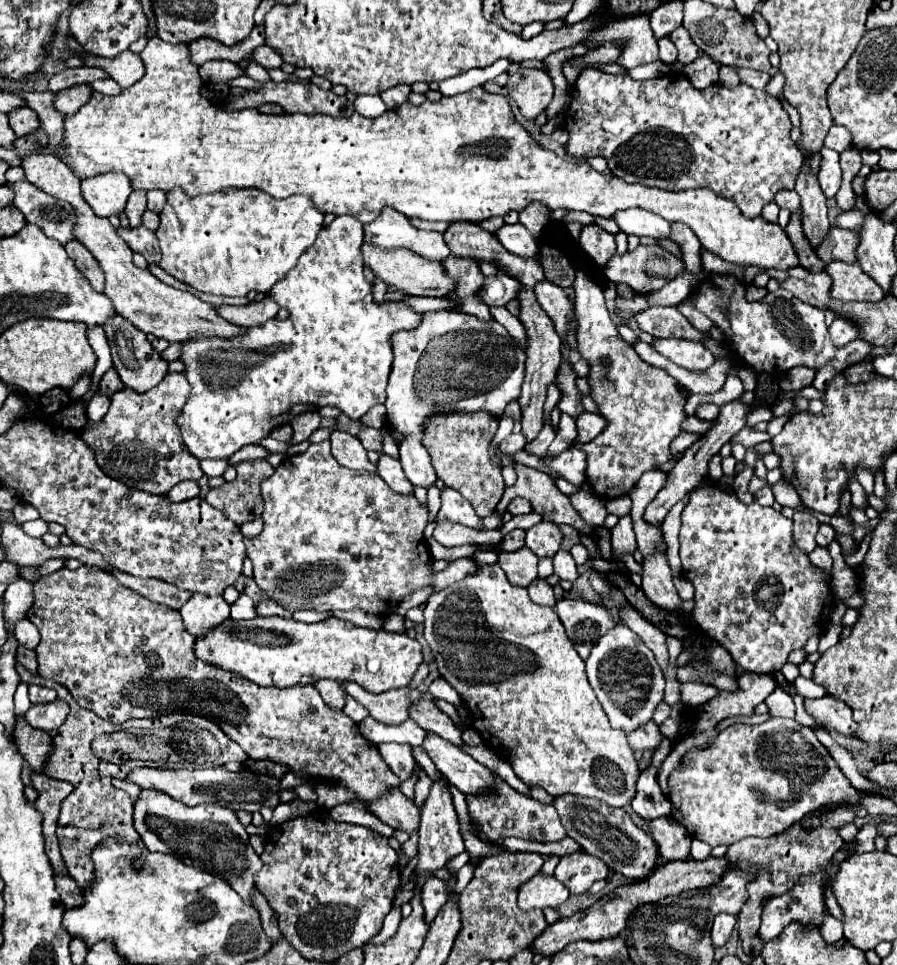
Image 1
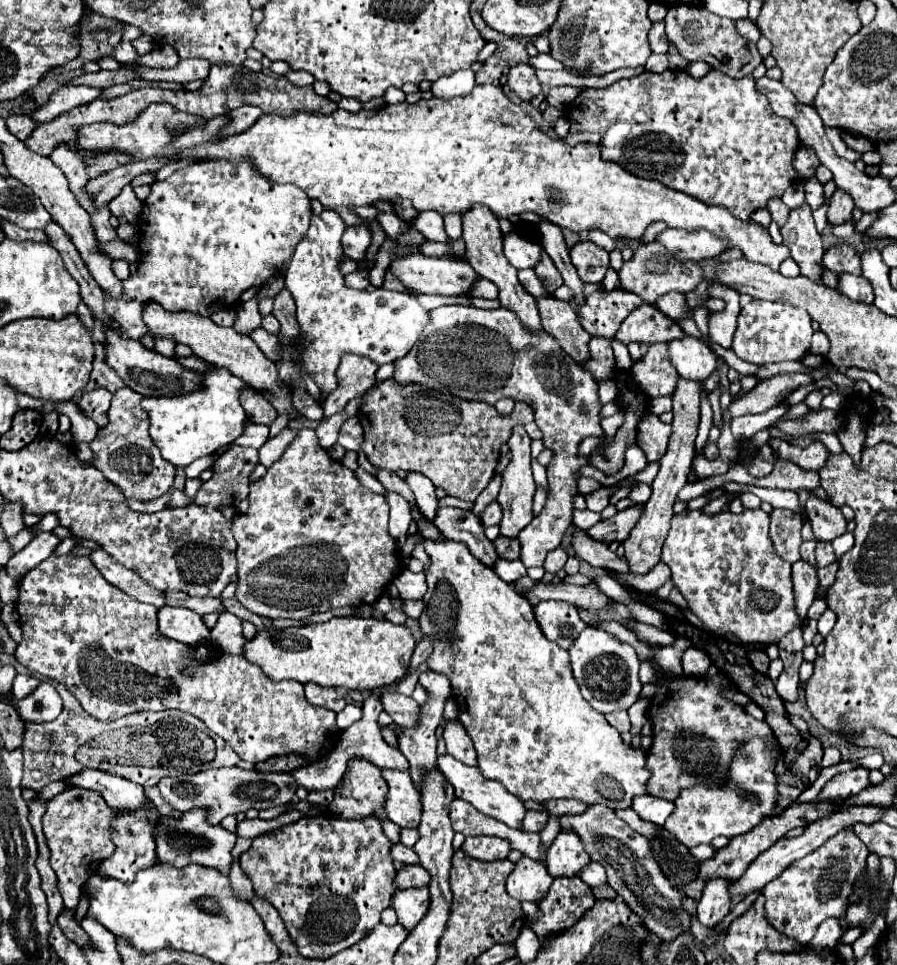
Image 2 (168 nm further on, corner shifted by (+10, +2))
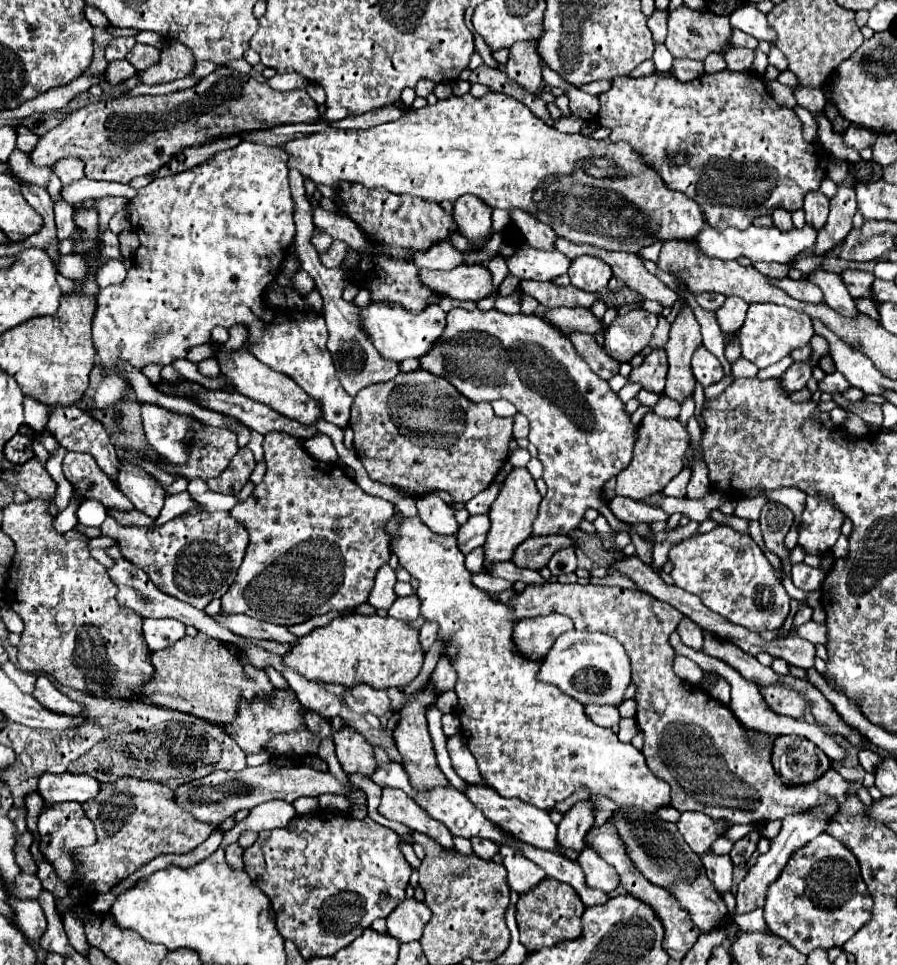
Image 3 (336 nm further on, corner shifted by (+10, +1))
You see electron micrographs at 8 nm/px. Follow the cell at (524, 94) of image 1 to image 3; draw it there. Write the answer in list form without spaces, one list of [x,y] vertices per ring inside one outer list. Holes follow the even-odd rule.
[[[537,40],[515,42],[509,48],[509,60],[505,64],[505,72],[513,82],[523,86],[527,92],[535,92],[543,82],[541,64],[543,60],[537,52]]]

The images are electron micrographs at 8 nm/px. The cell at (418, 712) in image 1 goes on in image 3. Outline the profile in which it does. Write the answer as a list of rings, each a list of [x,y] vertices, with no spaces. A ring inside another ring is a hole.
[[[357,684],[353,688],[347,688],[343,692],[343,700],[357,714],[371,712],[377,718],[389,714],[389,698],[385,690],[375,690],[369,684]]]

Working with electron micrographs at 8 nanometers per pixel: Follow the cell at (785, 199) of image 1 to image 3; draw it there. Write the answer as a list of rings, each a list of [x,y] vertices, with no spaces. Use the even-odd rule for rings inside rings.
[[[777,208],[773,210],[773,224],[779,228],[779,230],[793,230],[793,222],[791,222],[791,214],[783,208]]]

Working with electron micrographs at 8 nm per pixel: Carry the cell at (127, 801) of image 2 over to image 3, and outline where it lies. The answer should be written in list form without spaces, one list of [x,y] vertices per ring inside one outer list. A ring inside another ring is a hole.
[[[41,774],[37,792],[39,796],[49,802],[87,802],[99,794],[99,782],[87,774]]]

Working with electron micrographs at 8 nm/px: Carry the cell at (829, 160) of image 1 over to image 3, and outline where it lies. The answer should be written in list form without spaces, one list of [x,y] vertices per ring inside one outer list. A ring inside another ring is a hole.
[[[811,192],[805,198],[805,220],[809,226],[813,226],[815,230],[821,230],[821,226],[825,226],[827,222],[827,214],[829,214],[829,200],[825,194],[821,192]]]

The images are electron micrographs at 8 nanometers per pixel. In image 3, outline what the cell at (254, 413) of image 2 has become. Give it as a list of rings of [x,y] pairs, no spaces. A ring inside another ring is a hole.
[[[207,358],[207,360],[199,362],[197,366],[203,376],[219,376],[219,362],[215,358]]]

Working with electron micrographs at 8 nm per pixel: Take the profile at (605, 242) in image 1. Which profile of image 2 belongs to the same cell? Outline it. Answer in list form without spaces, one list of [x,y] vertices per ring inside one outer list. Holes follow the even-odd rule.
[[[579,241],[571,247],[571,261],[585,283],[603,281],[609,267],[609,253],[593,241]]]

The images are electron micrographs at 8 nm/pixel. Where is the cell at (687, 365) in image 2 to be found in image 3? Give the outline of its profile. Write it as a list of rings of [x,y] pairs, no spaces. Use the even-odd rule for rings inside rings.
[[[701,346],[701,348],[695,350],[691,368],[693,368],[693,374],[695,374],[697,382],[701,386],[705,386],[705,388],[711,386],[711,384],[715,384],[715,382],[719,382],[725,376],[721,362],[705,346]]]

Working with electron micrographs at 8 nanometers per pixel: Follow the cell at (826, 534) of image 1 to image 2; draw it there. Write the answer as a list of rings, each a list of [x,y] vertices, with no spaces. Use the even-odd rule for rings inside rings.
[[[815,539],[803,541],[801,543],[801,559],[803,561],[809,561],[811,565],[815,565],[815,547],[817,547],[817,541]]]

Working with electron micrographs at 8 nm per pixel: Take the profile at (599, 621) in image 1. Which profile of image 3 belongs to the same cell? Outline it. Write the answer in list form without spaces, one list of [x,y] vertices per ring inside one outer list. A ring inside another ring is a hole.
[[[563,614],[525,618],[515,624],[513,644],[531,660],[541,660],[553,646],[555,638],[567,630],[573,630],[573,622]]]

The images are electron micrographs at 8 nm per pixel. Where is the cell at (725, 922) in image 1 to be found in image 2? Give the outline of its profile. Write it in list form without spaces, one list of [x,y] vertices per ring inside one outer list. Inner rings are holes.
[[[727,879],[709,881],[705,885],[703,897],[699,899],[699,907],[697,907],[699,923],[709,929],[715,929],[715,925],[719,925],[727,917],[729,909],[731,905],[727,893]]]

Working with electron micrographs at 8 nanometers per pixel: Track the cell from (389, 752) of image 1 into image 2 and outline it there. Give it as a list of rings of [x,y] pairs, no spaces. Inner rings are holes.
[[[383,769],[383,779],[389,785],[387,815],[399,827],[417,827],[421,821],[421,797],[413,787],[409,773]]]

